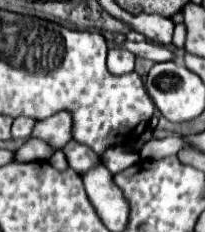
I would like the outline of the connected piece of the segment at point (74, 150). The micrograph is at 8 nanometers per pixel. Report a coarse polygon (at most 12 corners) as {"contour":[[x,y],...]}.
{"contour":[[73,139],[63,147],[71,169],[85,173],[99,155]]}

